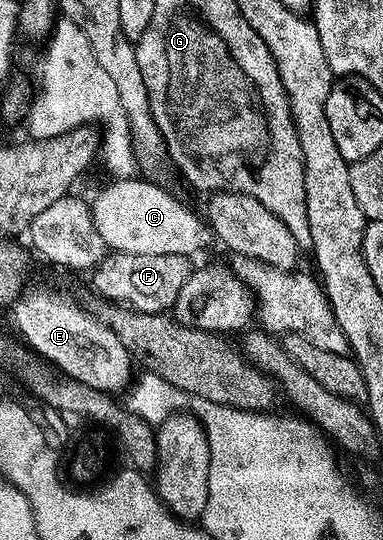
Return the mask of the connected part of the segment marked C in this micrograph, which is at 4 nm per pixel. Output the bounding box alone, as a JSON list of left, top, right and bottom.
[90,179,213,258]

